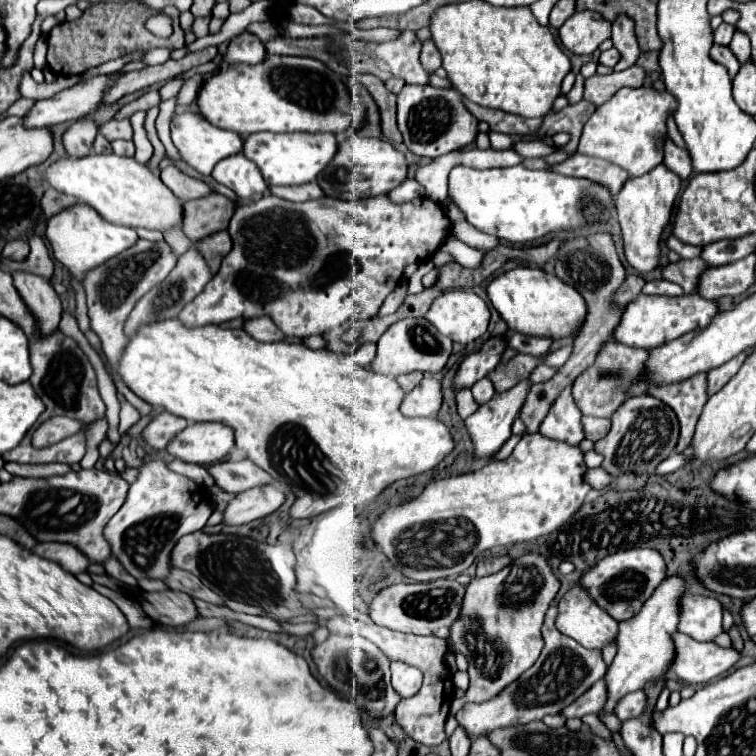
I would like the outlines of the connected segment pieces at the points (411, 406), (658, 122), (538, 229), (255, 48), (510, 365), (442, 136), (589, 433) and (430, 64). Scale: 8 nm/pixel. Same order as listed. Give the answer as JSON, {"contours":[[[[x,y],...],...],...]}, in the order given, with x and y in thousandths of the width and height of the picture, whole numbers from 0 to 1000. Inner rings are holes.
{"contours":[[[[560,500],[554,511],[536,521],[528,542],[536,550],[575,550],[583,537],[583,508],[575,500]]],[[[861,114],[819,116],[811,130],[790,140],[771,167],[766,201],[806,212],[835,233],[848,233],[877,214],[877,180],[882,177],[882,151],[893,146],[893,135],[882,122],[866,122]]],[[[602,220],[594,230],[594,259],[615,280],[620,296],[631,304],[671,317],[676,323],[697,323],[737,307],[763,307],[774,296],[803,296],[813,283],[813,262],[803,246],[776,238],[734,230],[726,225],[697,225],[692,220],[626,225],[618,220]]],[[[321,42],[303,56],[292,90],[303,90],[308,85],[343,85],[351,79],[351,74],[353,69],[351,61],[343,56],[343,50],[329,42]]],[[[681,468],[673,479],[660,481],[649,495],[649,505],[655,511],[657,519],[668,519],[676,511],[687,508],[689,503],[697,503],[697,497],[702,495],[702,489],[713,484],[713,476],[708,471],[700,468]]],[[[536,111],[525,124],[525,164],[536,193],[565,209],[578,209],[602,198],[612,198],[628,188],[634,169],[631,156],[612,138],[612,124],[602,116],[578,116],[570,111]]],[[[771,550],[769,553],[769,563],[771,563],[771,574],[776,582],[792,582],[798,579],[798,574],[803,574],[806,566],[806,556],[803,553],[784,553],[784,550]]],[[[562,53],[560,56],[560,63],[557,63],[557,85],[565,95],[575,95],[581,87],[583,87],[583,71],[581,66],[575,63],[575,58],[570,53]]]]}

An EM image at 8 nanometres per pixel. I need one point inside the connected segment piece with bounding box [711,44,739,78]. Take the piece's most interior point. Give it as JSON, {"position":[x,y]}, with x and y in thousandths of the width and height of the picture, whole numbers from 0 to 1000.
{"position":[955,70]}

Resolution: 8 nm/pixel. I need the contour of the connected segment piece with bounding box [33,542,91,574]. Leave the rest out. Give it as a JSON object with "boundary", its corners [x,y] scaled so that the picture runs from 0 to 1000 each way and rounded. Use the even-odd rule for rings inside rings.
{"boundary":[[[54,717],[52,722],[44,725],[44,730],[52,735],[60,735],[62,741],[73,741],[75,746],[81,746],[81,751],[86,751],[94,759],[115,757],[115,749],[120,746],[120,741],[97,720]]]}

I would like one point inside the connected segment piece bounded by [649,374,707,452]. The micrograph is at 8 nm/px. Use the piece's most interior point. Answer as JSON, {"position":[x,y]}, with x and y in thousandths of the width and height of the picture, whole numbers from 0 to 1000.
{"position":[909,528]}

